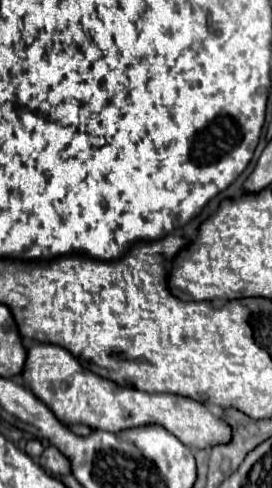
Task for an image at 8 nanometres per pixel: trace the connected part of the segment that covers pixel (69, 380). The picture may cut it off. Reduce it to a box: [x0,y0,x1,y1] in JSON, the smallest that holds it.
[23,345,233,449]

